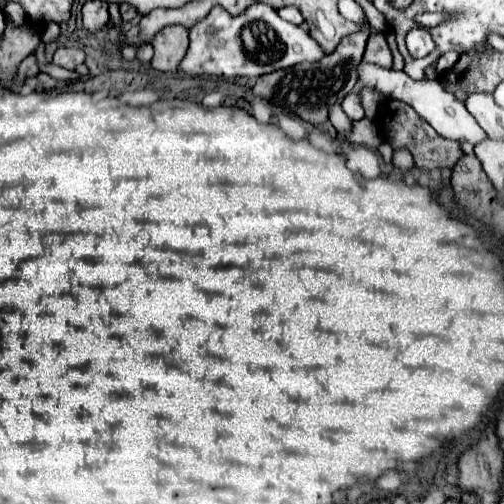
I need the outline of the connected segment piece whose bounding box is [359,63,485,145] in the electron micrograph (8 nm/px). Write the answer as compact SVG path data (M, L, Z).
M361 63L359 65L359 81L367 87L373 87L377 91L381 91L385 97L389 99L399 99L407 105L411 105L425 121L431 123L431 127L441 133L443 137L449 137L453 141L459 139L467 139L473 145L477 145L481 139L485 139L485 131L479 127L479 123L473 119L473 115L465 109L465 105L453 95L449 93L439 81L437 83L429 83L429 79L421 79L421 81L413 81L409 75L405 75L403 71L393 71L393 69L381 69L377 65L371 63Z

